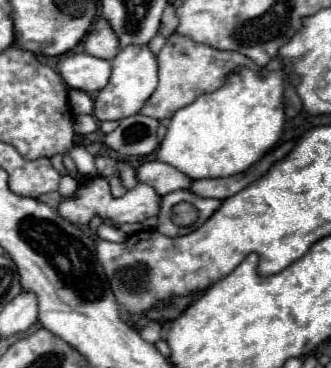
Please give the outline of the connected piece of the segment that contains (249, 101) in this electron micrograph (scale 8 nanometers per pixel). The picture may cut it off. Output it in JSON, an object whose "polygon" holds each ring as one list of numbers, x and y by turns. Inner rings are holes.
{"polygon":[[240,67,234,73,228,73,226,83,212,93,204,93,196,97,190,105,178,109,168,125,168,133,160,143,156,157,182,169,192,179,216,179,216,177,230,177,234,173,246,171,250,165,258,163,278,141,284,131,284,77,288,69,282,67,280,71,260,69,254,71,250,67]]}

